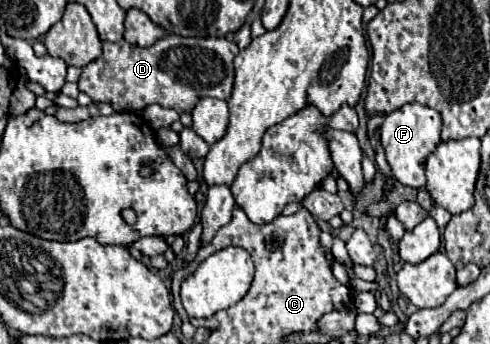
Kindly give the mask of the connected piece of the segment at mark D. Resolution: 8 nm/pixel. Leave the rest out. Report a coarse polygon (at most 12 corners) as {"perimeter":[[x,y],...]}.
{"perimeter":[[164,35],[104,43],[78,87],[94,103],[190,113],[230,99],[238,47]]}

